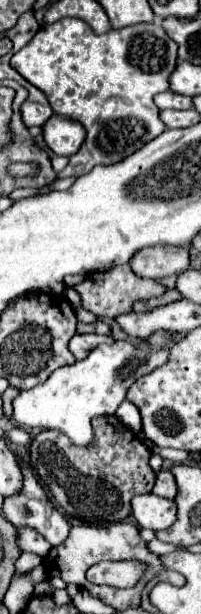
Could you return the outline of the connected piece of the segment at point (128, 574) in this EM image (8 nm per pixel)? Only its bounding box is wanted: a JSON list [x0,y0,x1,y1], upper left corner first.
[86,562,144,588]

